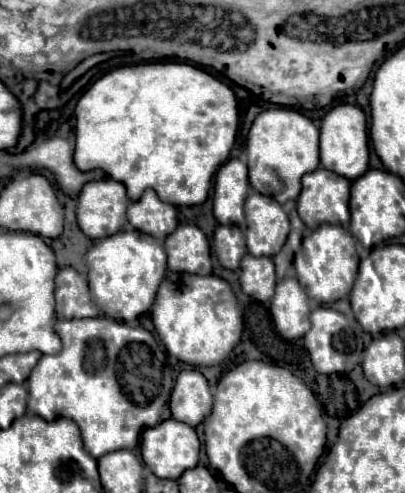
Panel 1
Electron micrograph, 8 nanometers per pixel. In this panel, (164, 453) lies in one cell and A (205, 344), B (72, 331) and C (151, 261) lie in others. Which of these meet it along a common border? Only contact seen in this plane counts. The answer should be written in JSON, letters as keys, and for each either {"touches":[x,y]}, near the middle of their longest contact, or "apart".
{"A":"apart","B":{"touches":[143,431]},"C":"apart"}

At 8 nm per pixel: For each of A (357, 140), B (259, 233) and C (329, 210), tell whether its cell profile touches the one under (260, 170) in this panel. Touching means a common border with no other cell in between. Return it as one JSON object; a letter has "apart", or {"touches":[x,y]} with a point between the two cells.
{"A":{"touches":[318,145]},"B":{"touches":[269,196]},"C":{"touches":[301,179]}}

